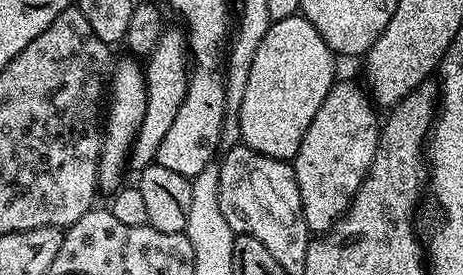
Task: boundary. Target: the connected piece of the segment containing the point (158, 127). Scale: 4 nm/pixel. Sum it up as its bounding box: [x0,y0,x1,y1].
[127,28,191,172]

